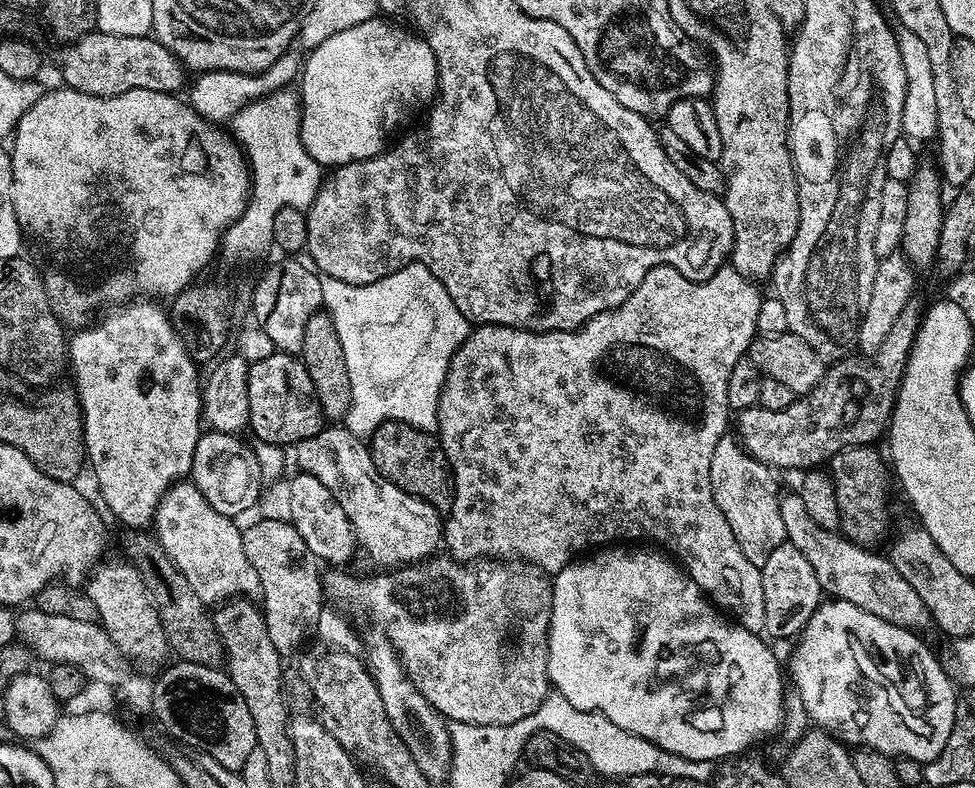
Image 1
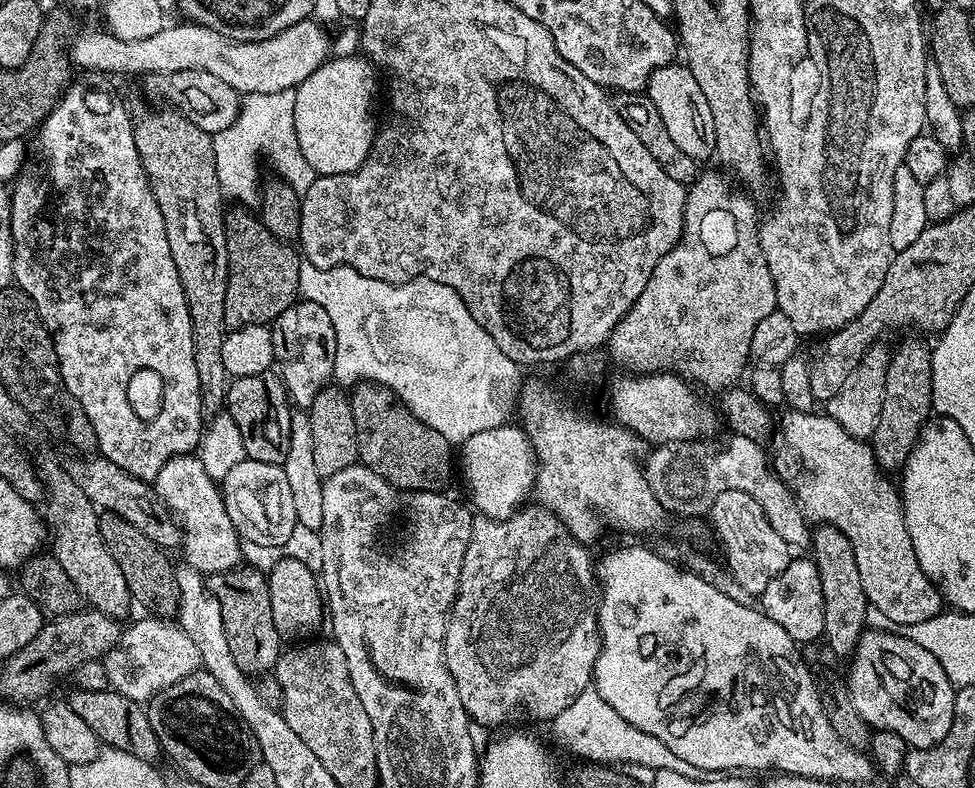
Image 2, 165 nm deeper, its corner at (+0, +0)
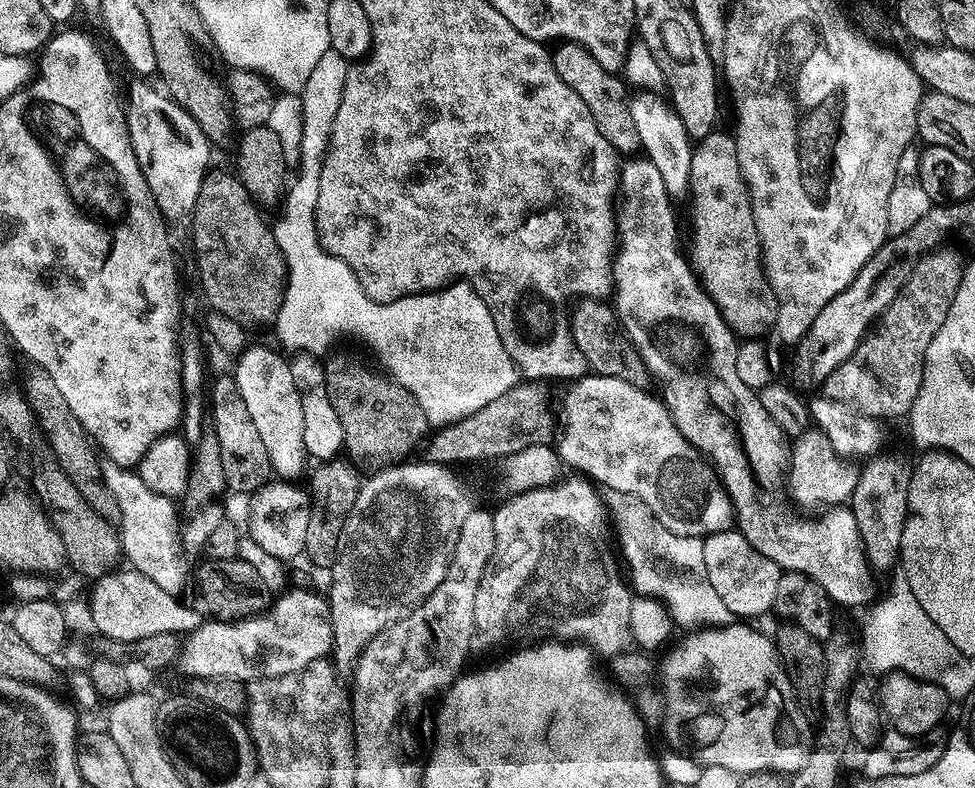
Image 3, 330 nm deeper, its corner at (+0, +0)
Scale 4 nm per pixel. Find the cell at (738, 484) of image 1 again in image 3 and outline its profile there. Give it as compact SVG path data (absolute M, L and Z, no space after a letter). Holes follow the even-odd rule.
M739 530L715 532L703 537L703 557L706 560L706 574L714 594L724 603L724 611L736 618L760 616L773 611L774 594L778 590L782 570L766 554L754 548Z

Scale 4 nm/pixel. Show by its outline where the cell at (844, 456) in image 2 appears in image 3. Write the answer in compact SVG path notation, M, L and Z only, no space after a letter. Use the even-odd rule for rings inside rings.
M632 158L629 160L632 161L629 164L627 161L620 171L619 189L622 191L622 205L618 210L618 253L614 258L614 307L616 316L620 320L620 327L623 328L624 333L627 334L633 346L638 350L638 354L652 371L653 377L664 382L662 399L668 405L670 414L678 428L682 430L682 434L695 448L704 453L705 457L714 465L716 471L720 473L720 479L724 481L727 495L732 498L734 516L738 521L738 530L748 539L750 544L762 554L766 554L766 558L774 561L784 572L797 572L814 578L814 582L818 582L818 586L822 586L826 590L826 594L831 598L833 605L840 606L840 604L845 604L848 608L856 608L859 604L867 606L873 603L872 576L874 577L874 572L869 565L867 554L864 552L864 542L860 537L858 522L854 518L851 507L829 507L825 511L828 513L825 516L818 517L817 520L807 520L804 516L796 516L795 510L797 511L797 509L793 507L789 497L786 495L786 469L789 467L790 457L789 441L780 427L772 421L770 414L766 414L766 410L762 410L762 402L757 389L746 386L746 382L742 382L742 378L738 378L738 366L736 365L738 362L738 354L736 353L738 347L737 333L733 332L732 327L724 320L724 315L720 313L720 307L717 306L716 301L704 291L704 286L700 283L689 257L685 253L684 256L680 253L680 236L676 233L675 222L672 221L676 216L675 210L672 209L674 201L669 196L666 185L662 183L662 174L658 174L658 166L654 166L653 162L647 158Z

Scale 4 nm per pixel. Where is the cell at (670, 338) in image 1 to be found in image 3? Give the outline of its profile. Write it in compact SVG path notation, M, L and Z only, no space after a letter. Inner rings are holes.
M721 130L699 137L690 158L692 252L690 263L704 291L716 301L733 332L760 338L776 322L776 295L764 274L760 235L754 222L748 184L738 166L736 137Z

